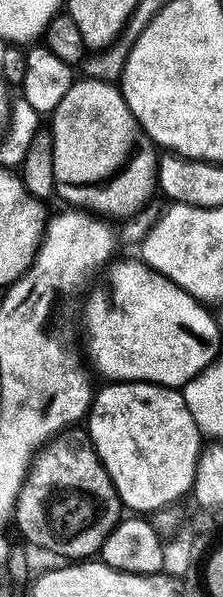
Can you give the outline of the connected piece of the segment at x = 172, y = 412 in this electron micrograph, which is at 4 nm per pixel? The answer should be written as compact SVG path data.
M147 380L108 382L105 385L101 392L99 389L95 393L92 406L88 409L86 435L92 441L92 449L98 454L106 474L114 482L114 490L121 505L132 514L159 513L175 505L175 500L192 492L202 451L198 426L186 406L183 391L163 388L162 385L150 384Z

